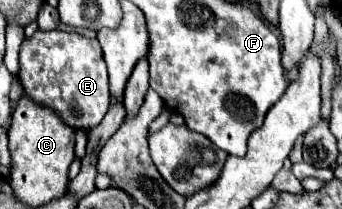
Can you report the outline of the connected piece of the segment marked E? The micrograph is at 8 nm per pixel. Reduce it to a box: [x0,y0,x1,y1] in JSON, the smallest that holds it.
[18,31,108,129]

